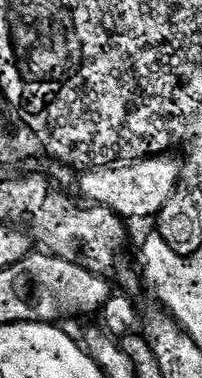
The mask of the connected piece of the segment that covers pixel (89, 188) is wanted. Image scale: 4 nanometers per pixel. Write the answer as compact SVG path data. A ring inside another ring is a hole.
M171 153L136 158L133 162L110 162L106 166L85 169L78 178L79 197L93 206L105 206L125 220L155 219L170 198L180 179L181 159Z

